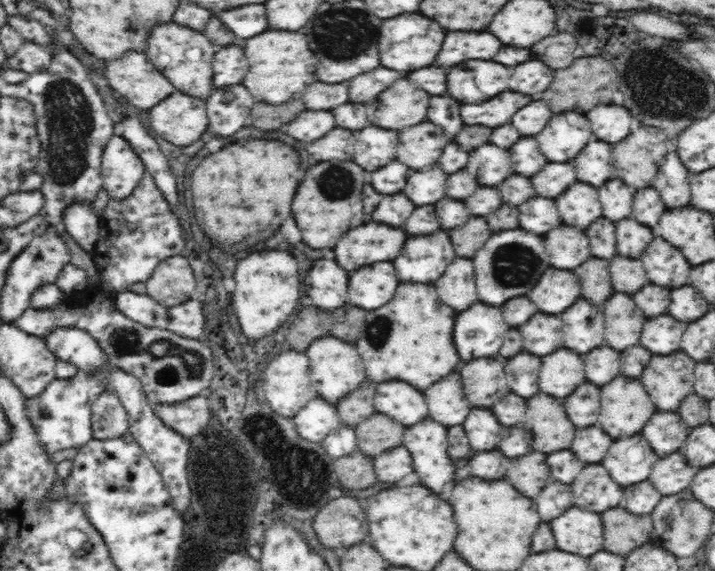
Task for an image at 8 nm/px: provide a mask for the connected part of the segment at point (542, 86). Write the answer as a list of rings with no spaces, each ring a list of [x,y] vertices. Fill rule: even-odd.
[[[530,60],[524,64],[518,64],[512,70],[512,80],[510,80],[510,88],[514,92],[522,92],[522,94],[536,94],[536,92],[544,92],[550,82],[552,82],[554,72],[542,64],[540,60]]]

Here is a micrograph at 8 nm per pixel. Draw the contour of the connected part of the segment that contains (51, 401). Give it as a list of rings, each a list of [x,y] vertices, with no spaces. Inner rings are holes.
[[[79,370],[69,379],[52,380],[38,396],[25,400],[26,414],[46,453],[51,454],[70,448],[80,449],[86,442],[93,439],[91,406],[106,390],[107,380],[105,378],[99,374]]]

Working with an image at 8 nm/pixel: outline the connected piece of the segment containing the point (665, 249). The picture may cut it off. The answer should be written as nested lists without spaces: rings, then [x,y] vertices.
[[[654,238],[640,256],[652,284],[678,288],[688,284],[690,264],[670,242]]]

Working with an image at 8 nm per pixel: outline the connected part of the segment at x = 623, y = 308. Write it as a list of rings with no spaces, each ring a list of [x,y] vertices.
[[[616,292],[604,304],[604,320],[608,346],[634,346],[640,340],[646,316],[628,294]]]

